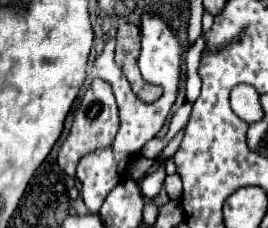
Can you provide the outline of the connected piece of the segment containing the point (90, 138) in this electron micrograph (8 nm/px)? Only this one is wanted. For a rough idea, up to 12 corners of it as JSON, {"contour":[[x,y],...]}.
{"contour":[[108,82],[84,94],[58,164],[76,174],[82,156],[110,148],[118,108]]}

